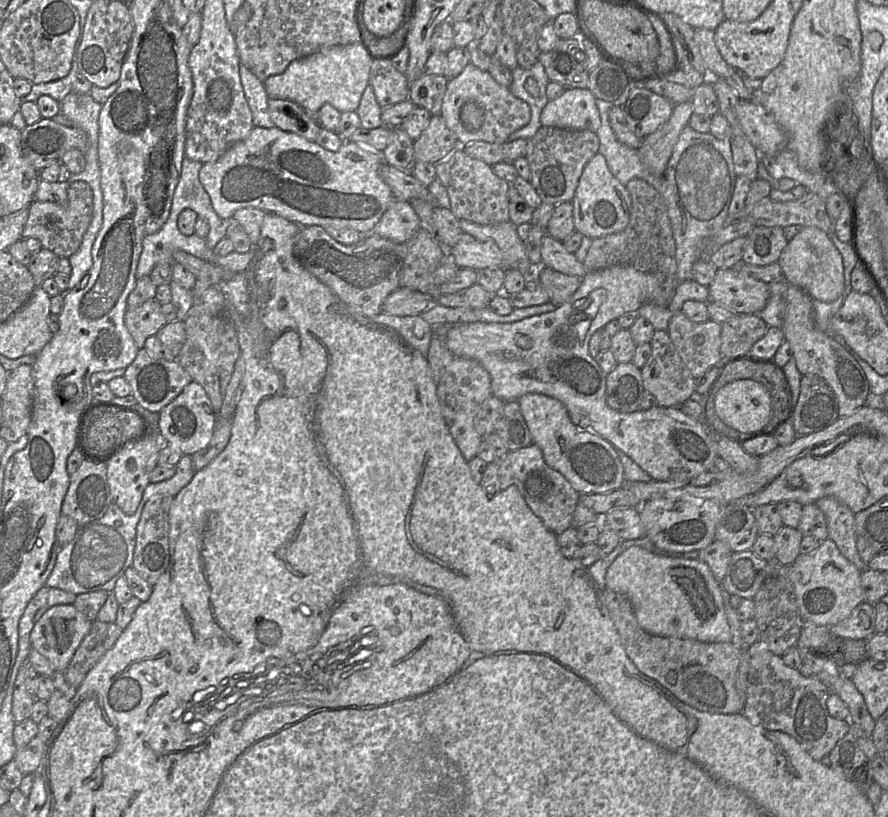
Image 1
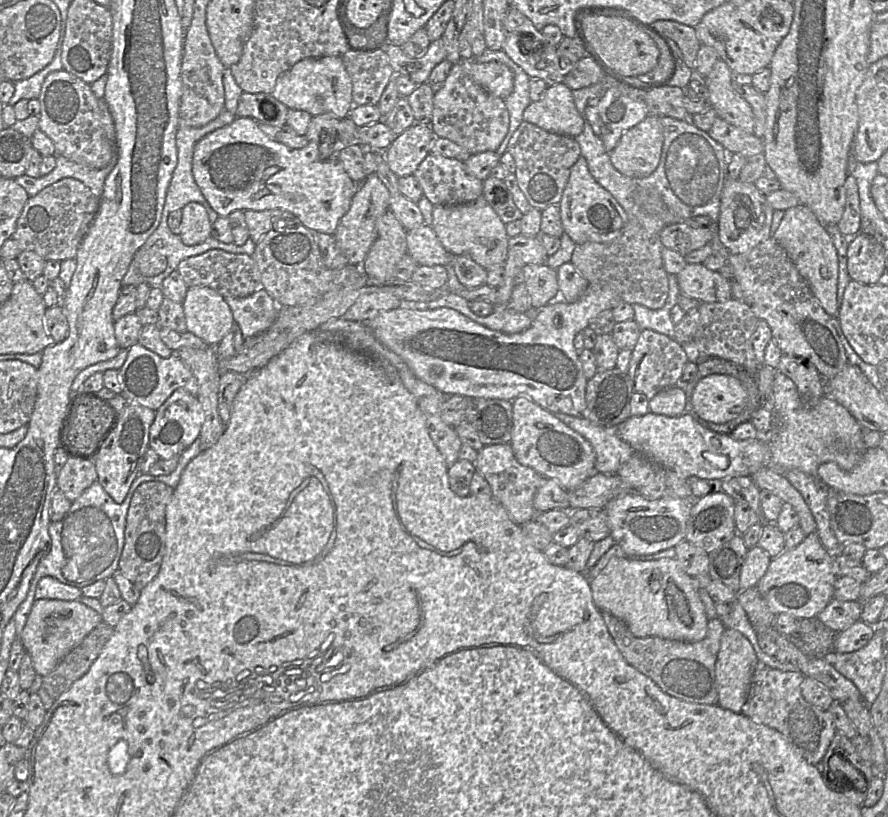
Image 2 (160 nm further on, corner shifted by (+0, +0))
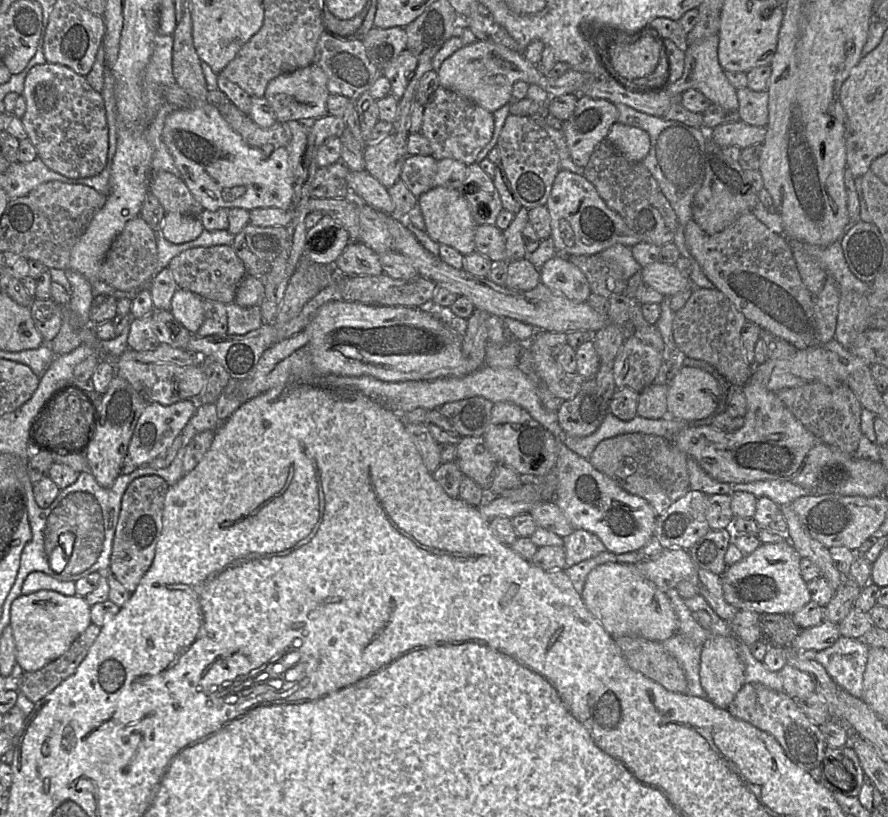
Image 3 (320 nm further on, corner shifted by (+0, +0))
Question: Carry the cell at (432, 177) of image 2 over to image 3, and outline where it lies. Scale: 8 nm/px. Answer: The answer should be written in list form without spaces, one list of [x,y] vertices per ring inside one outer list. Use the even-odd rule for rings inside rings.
[[[408,155],[402,166],[400,180],[419,197],[435,187],[437,162],[432,156]]]

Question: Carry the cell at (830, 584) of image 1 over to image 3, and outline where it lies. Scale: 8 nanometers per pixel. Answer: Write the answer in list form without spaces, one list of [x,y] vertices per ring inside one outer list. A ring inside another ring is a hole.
[[[787,539],[780,543],[762,543],[742,560],[728,566],[721,575],[725,599],[740,610],[792,615],[809,602],[811,593],[800,569],[802,557]]]

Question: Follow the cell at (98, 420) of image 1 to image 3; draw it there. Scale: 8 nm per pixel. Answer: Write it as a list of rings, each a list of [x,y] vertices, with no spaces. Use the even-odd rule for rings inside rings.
[[[68,389],[46,406],[31,431],[30,439],[38,444],[75,448],[87,439],[92,422],[92,405],[88,397]]]

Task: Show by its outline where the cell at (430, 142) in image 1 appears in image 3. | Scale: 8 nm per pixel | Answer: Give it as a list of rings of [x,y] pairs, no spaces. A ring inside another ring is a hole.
[[[393,131],[379,142],[363,148],[365,171],[387,189],[400,180],[403,163],[407,158],[407,137],[410,132]]]

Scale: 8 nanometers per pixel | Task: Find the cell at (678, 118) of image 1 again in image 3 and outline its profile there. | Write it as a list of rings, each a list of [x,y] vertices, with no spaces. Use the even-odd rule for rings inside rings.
[[[618,122],[611,127],[607,138],[632,161],[641,162],[650,149],[650,138],[647,132]]]

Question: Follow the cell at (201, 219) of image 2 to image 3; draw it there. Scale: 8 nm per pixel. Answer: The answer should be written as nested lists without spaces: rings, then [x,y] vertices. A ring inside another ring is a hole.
[[[178,212],[167,213],[162,224],[163,236],[174,244],[195,240],[204,229],[200,217]]]

